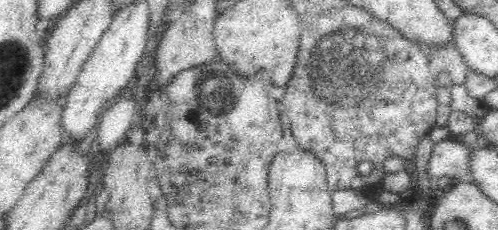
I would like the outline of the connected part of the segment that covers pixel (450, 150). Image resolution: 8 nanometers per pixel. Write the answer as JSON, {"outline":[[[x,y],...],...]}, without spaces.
{"outline":[[[463,137],[461,141],[447,138],[435,144],[429,162],[430,175],[436,179],[450,177],[454,180],[473,181],[471,156],[482,142],[473,137],[466,145],[464,142]]]}

